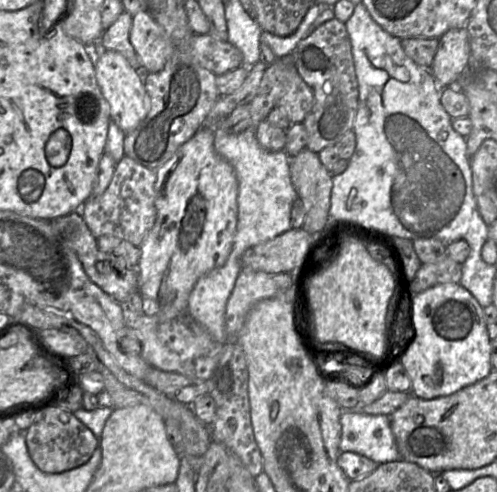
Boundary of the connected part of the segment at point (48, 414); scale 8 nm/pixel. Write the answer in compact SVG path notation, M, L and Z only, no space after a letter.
M51 404L35 414L32 424L24 431L28 452L36 466L46 473L61 473L86 463L99 445L99 439L73 412Z

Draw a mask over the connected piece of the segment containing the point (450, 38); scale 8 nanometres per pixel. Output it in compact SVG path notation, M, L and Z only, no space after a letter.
M452 28L439 38L438 49L431 66L441 88L455 87L460 76L471 64L469 34L464 28Z

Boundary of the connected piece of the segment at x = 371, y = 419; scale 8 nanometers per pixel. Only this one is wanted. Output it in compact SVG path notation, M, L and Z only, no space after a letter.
M343 410L341 452L354 452L377 464L397 461L400 454L388 415L369 415L360 410Z

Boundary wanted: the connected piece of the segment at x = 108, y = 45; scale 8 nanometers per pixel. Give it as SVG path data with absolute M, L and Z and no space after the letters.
M123 11L117 20L103 32L99 42L106 50L113 50L122 54L131 67L143 74L142 64L129 38L132 18L133 16Z

